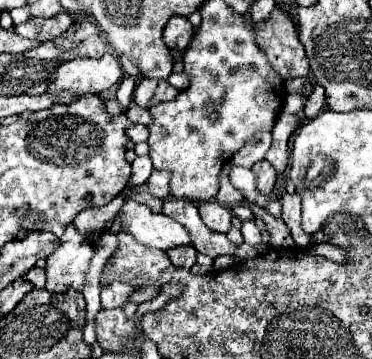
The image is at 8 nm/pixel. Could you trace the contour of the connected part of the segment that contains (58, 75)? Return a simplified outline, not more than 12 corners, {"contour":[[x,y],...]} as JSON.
{"contour":[[114,52],[60,64],[46,92],[104,92],[122,78]]}

